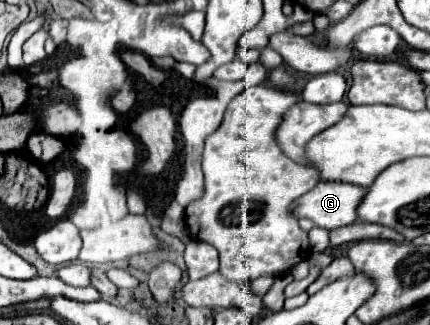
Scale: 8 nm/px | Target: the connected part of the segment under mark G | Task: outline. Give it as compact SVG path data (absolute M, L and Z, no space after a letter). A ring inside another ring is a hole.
M320 180L316 188L300 196L292 204L296 218L310 218L316 226L334 230L358 222L358 204L366 196L366 188L346 182Z

